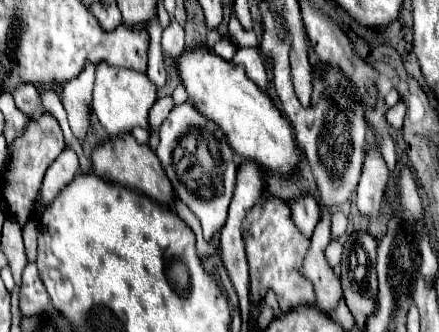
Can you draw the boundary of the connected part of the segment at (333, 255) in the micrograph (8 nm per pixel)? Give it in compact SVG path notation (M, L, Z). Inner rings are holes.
M332 241L326 249L326 257L328 257L328 263L330 267L338 267L340 265L340 257L342 257L342 245L338 241Z

